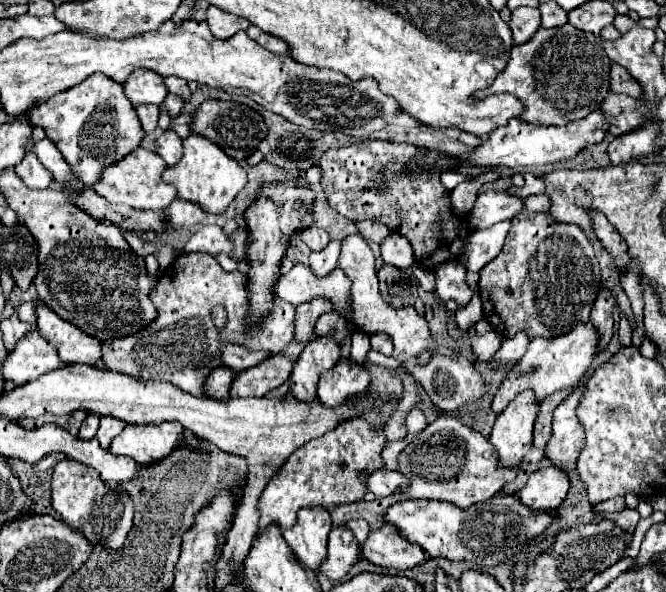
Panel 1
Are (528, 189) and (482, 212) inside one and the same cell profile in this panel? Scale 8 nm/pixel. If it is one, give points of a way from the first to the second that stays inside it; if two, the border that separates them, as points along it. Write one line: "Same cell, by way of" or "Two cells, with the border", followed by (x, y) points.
Two cells, with the border (506, 191), (508, 194), (521, 197), (523, 199)

